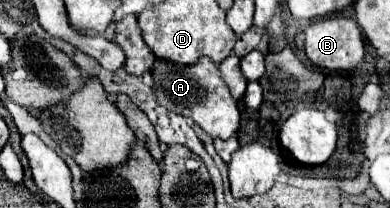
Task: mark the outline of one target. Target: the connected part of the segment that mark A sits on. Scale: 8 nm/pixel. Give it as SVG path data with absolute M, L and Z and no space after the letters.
M201 58L193 66L177 66L171 62L157 60L151 74L155 80L155 96L159 104L163 104L167 110L193 118L193 122L199 124L211 138L227 140L237 134L239 128L237 102L231 98L229 88L225 86L219 74L219 68L209 58Z

